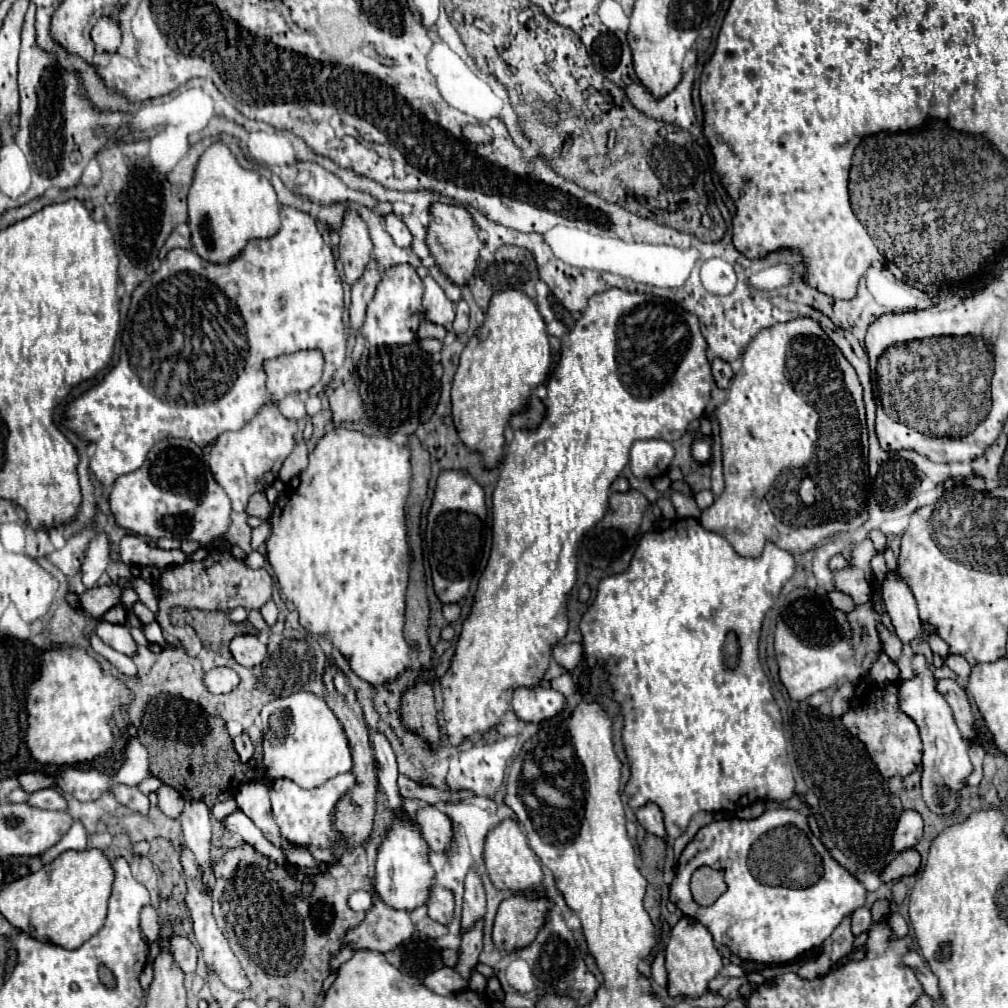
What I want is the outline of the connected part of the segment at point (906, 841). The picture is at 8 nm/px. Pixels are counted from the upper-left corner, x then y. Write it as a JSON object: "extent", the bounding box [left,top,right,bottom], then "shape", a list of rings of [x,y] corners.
{"extent":[893,811,923,851],"shape":[[[903,811],[897,829],[893,833],[893,851],[905,851],[919,843],[923,837],[923,819],[917,811]]]}

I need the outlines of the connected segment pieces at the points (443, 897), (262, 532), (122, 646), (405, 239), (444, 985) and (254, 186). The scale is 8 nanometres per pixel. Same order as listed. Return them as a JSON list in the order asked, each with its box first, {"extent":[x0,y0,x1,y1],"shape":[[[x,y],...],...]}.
[{"extent":[427,883,453,925],"shape":[[[435,883],[429,887],[429,899],[427,899],[427,915],[433,921],[439,921],[443,925],[449,923],[449,917],[453,915],[453,893],[449,893],[449,889],[443,887],[435,887]]]},{"extent":[251,521,271,550],"shape":[[[264,521],[252,529],[251,533],[251,547],[256,550],[260,545],[264,544],[271,534],[271,527],[269,521]]]},{"extent":[95,621,137,657],"shape":[[[101,621],[95,629],[95,633],[103,639],[103,643],[111,645],[115,651],[127,655],[127,657],[135,657],[137,655],[137,643],[131,635],[131,629],[127,623],[123,625],[115,625],[115,623],[107,623]]]},{"extent":[385,213,411,247],"shape":[[[389,213],[389,215],[385,217],[385,227],[387,227],[389,235],[393,237],[395,245],[399,245],[399,247],[411,247],[411,233],[409,233],[409,229],[405,227],[405,223],[401,221],[401,217]]]},{"extent":[423,967,469,995],"shape":[[[441,967],[439,971],[429,973],[423,979],[423,985],[439,995],[457,995],[461,991],[467,991],[469,983],[463,977],[457,977],[457,973],[451,967]]]},{"extent":[189,143,281,265],"shape":[[[213,143],[199,159],[189,191],[189,227],[195,253],[217,265],[237,259],[251,239],[269,239],[279,227],[281,207],[273,185],[257,171],[245,171],[227,145]]]}]

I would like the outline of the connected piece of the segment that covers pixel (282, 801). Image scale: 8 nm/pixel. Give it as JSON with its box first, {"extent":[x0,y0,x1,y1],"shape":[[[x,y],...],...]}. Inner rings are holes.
{"extent":[271,773,355,849],"shape":[[[345,773],[329,779],[325,785],[317,789],[301,789],[297,783],[289,779],[275,779],[271,787],[271,805],[273,805],[273,819],[279,825],[281,837],[297,847],[319,847],[319,849],[333,849],[341,847],[341,833],[333,831],[333,811],[335,805],[347,795],[355,785],[355,773]]]}

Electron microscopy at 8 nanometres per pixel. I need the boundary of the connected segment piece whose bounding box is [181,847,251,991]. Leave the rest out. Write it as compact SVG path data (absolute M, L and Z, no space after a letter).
M183 847L181 849L181 865L183 865L183 875L185 875L185 883L187 883L187 895L185 895L185 905L191 913L191 921L193 921L193 933L195 933L195 939L197 939L197 945L201 949L201 955L203 955L203 961L207 965L207 969L215 971L219 975L219 979L233 991L247 991L251 987L251 981L247 979L247 973L243 971L239 959L235 957L235 953L231 951L225 935L221 933L221 929L217 927L215 923L215 917L213 917L213 911L211 911L211 889L201 883L201 869L195 861L195 855L189 851L189 847Z

